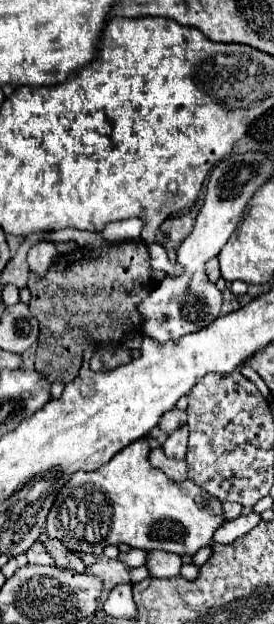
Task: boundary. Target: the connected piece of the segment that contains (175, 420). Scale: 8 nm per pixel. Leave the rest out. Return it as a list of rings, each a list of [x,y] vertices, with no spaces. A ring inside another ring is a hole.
[[[173,409],[173,411],[167,411],[161,421],[159,421],[159,427],[165,431],[165,433],[171,433],[179,427],[183,427],[187,423],[187,413],[185,411],[179,411],[179,409]]]

